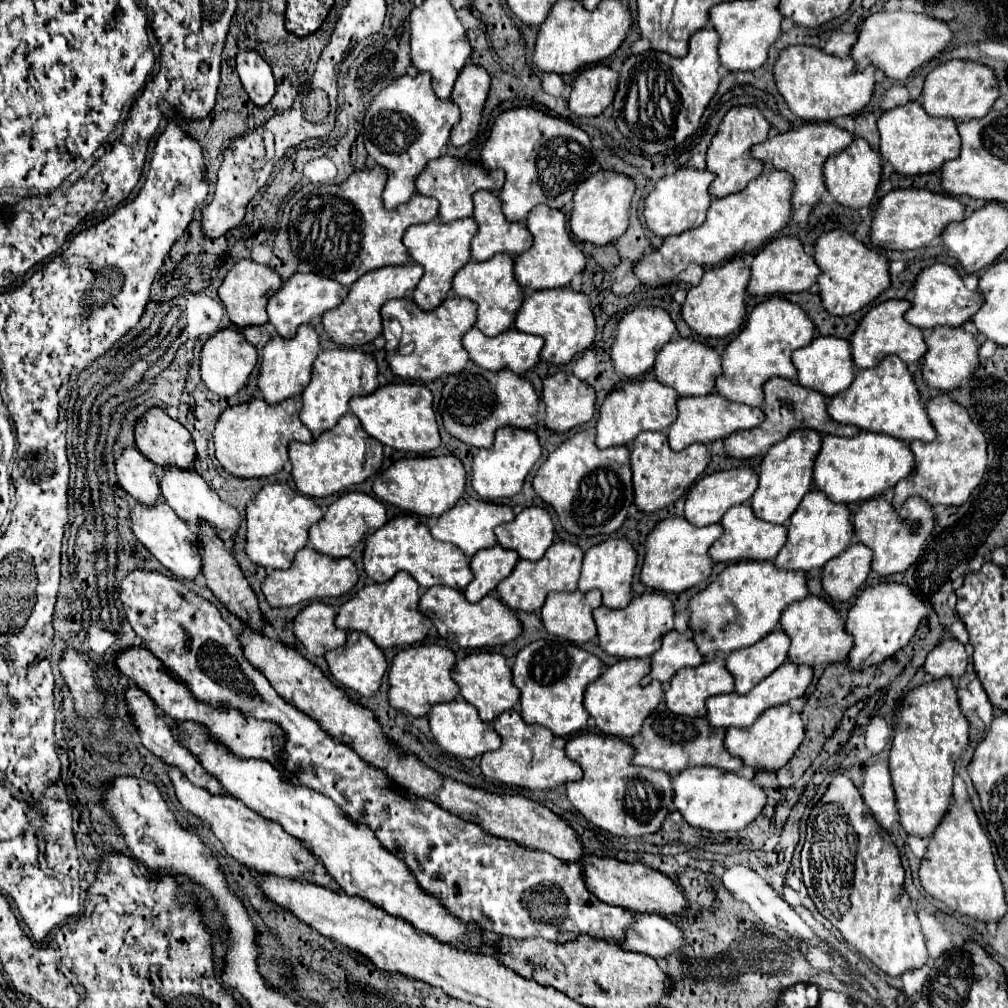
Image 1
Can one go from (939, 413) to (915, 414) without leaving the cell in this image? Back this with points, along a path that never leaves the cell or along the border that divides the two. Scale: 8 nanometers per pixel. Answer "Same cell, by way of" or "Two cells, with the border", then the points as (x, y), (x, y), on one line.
Two cells, with the border (909, 443), (914, 440), (931, 442), (936, 439), (936, 429), (926, 412), (925, 404)

